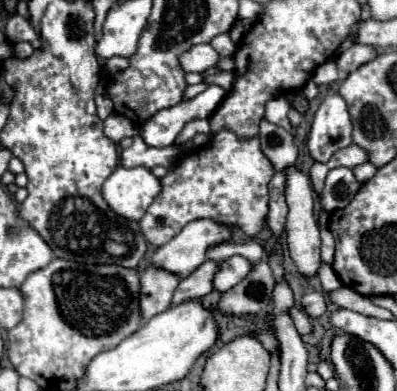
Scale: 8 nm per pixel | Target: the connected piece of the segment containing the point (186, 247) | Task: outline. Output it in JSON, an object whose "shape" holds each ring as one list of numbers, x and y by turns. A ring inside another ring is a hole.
{"shape":[[200,218,198,222,190,222,182,228,178,236,174,236,168,244,160,246,148,264,162,266,178,276,188,276,202,262,206,262,206,250,230,240,230,226,222,226,210,218]]}

